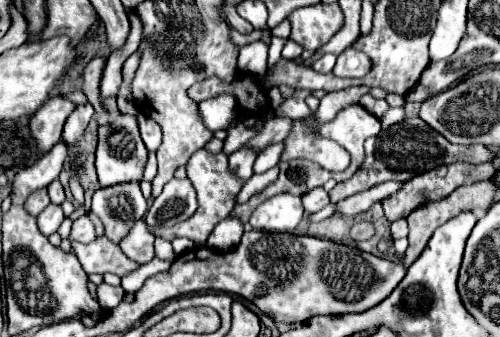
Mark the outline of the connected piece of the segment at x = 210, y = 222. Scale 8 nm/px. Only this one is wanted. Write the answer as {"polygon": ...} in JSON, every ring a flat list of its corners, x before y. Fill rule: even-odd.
{"polygon":[[206,148,198,150,186,164,186,172,188,172,188,180,192,182,196,194,198,194,198,210,194,216,190,216,190,220,184,220,172,228,150,228,152,234,162,236,166,240,174,240,178,236,190,238,196,246,204,246,210,232,214,230,214,226,224,220,226,216,230,216,230,212,236,206,236,196,244,186,244,180,238,180,238,176,228,168,228,156,224,152,212,154]]}

